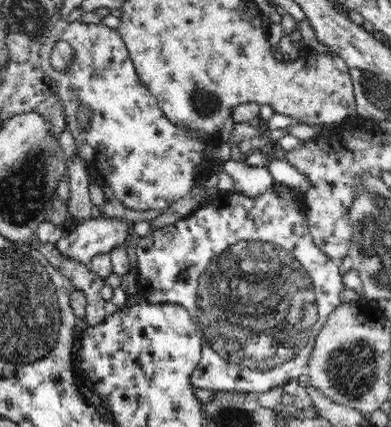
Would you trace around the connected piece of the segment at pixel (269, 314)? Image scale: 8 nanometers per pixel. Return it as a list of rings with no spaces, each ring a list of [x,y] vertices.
[[[284,185],[268,187],[268,191],[258,197],[246,197],[232,191],[218,192],[212,195],[209,200],[204,201],[196,210],[183,216],[175,223],[156,228],[148,236],[138,239],[137,254],[137,283],[138,293],[150,303],[173,303],[184,306],[190,315],[195,317],[198,329],[205,342],[201,351],[200,363],[190,375],[190,381],[194,387],[215,392],[236,392],[250,393],[252,395],[262,394],[274,387],[283,386],[289,380],[296,380],[307,373],[312,349],[314,348],[318,332],[322,330],[327,321],[329,313],[334,311],[342,302],[342,292],[345,289],[342,276],[340,275],[340,263],[328,257],[315,243],[309,230],[307,222],[308,213],[304,203],[299,203],[297,197],[290,193],[290,189]]]

